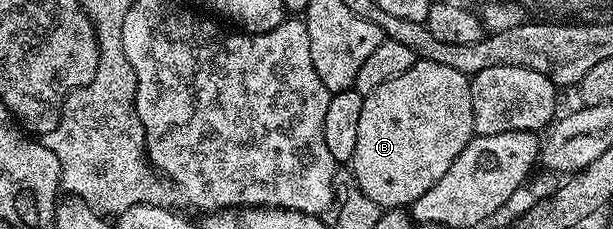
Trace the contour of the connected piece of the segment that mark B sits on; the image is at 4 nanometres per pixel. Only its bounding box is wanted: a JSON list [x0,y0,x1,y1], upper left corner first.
[351,59,473,209]

